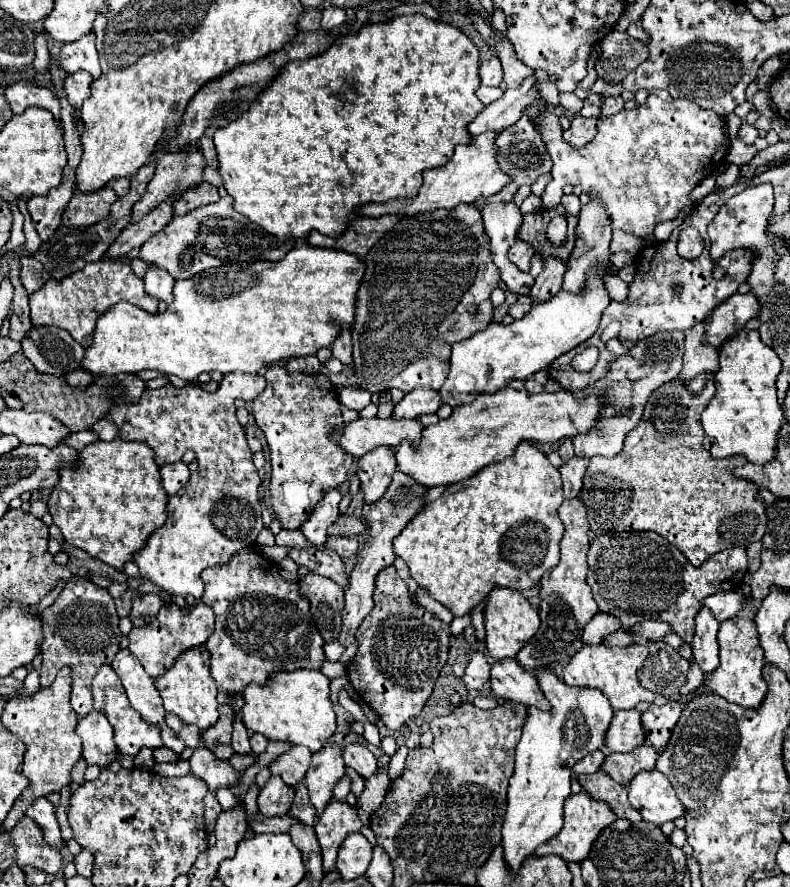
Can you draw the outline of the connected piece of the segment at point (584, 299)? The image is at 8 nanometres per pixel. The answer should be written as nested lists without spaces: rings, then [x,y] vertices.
[[[591,270],[587,288],[581,294],[559,292],[555,298],[551,298],[551,302],[533,306],[523,318],[511,324],[491,322],[483,332],[455,344],[451,350],[449,376],[439,390],[443,402],[455,408],[459,404],[473,402],[479,394],[493,394],[505,388],[511,380],[527,380],[535,372],[549,368],[557,356],[591,338],[599,326],[603,310],[611,302],[599,276],[599,270]]]

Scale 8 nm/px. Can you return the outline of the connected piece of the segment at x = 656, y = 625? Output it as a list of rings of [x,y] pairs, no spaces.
[[[655,620],[635,624],[633,632],[637,636],[641,636],[643,640],[661,640],[667,634],[673,634],[673,630],[671,630],[671,626],[667,626],[667,622],[655,622]]]

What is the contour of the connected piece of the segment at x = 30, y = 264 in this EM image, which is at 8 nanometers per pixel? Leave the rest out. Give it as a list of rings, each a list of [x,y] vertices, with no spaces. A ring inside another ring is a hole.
[[[31,254],[23,256],[21,264],[23,264],[23,268],[21,268],[21,282],[23,282],[23,286],[25,286],[25,290],[29,294],[39,290],[51,278],[49,272],[45,272],[43,264],[39,260],[35,260]]]

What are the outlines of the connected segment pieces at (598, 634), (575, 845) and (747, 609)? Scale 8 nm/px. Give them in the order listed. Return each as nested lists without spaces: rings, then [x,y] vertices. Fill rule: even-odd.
[[[599,612],[599,614],[595,614],[595,616],[587,622],[587,626],[585,626],[585,630],[583,630],[583,642],[585,642],[585,644],[599,644],[605,634],[611,634],[611,632],[615,632],[615,630],[619,630],[619,628],[621,628],[619,618],[615,618],[613,614],[603,614],[603,612]]]
[[[571,794],[567,800],[565,800],[565,822],[563,822],[563,828],[559,830],[559,834],[547,842],[543,842],[543,846],[539,846],[535,850],[537,856],[547,856],[547,854],[557,854],[561,858],[565,858],[567,862],[581,862],[587,858],[595,838],[599,836],[599,832],[613,824],[617,818],[615,814],[611,814],[611,808],[605,804],[605,802],[599,802],[595,798],[591,798],[589,794]]]
[[[743,596],[743,610],[729,620],[723,620],[719,626],[719,656],[721,656],[721,666],[713,670],[711,674],[705,674],[703,686],[727,702],[739,704],[743,708],[757,708],[761,700],[767,694],[767,684],[761,678],[761,668],[763,668],[763,648],[759,646],[759,634],[753,622],[755,616],[755,602],[751,596]]]

